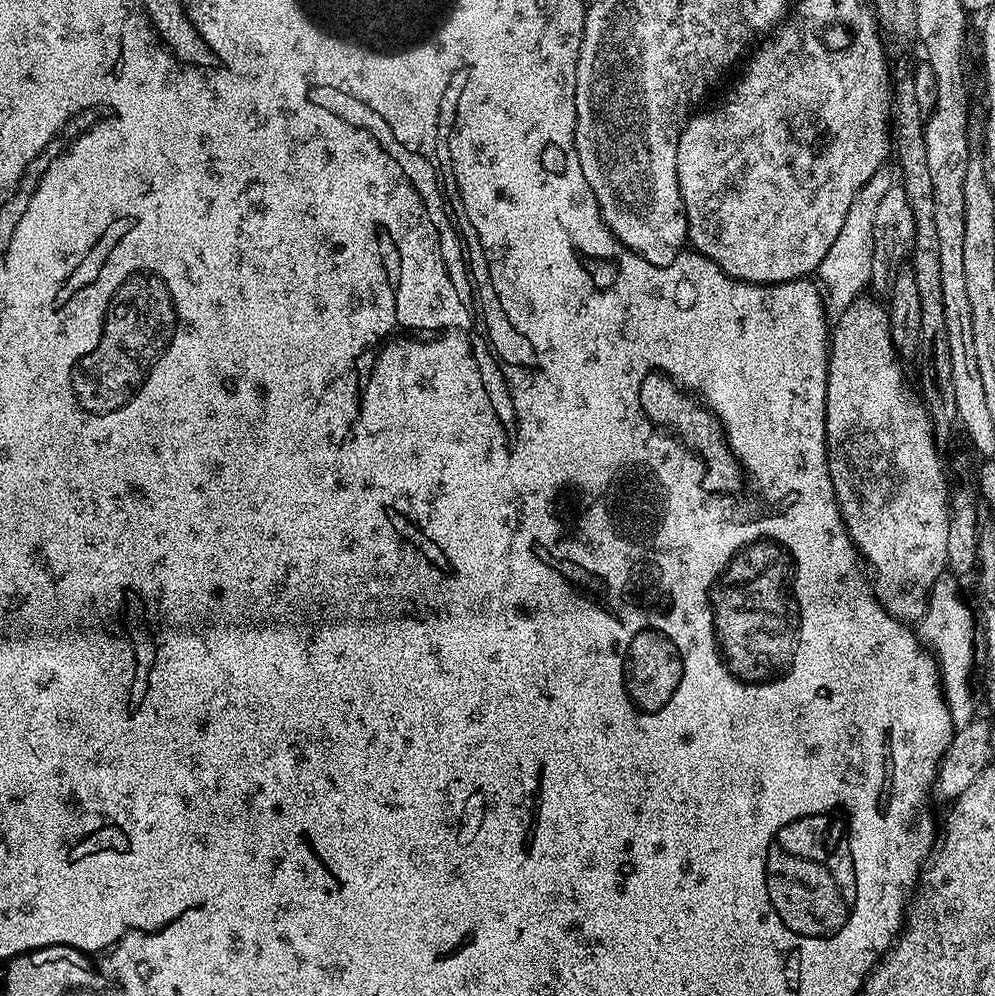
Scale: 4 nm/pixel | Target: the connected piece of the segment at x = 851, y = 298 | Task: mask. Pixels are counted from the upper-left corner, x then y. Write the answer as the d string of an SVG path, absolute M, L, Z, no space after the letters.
M888 166L880 168L870 178L870 182L866 182L862 190L858 190L854 202L850 202L846 222L842 230L838 230L838 238L834 238L834 246L830 246L826 258L822 258L820 263L818 277L820 276L821 281L819 280L819 283L822 285L827 307L831 311L833 308L833 313L839 314L850 307L869 287L872 278L872 255L874 254L874 217L886 190L894 187L894 172L893 169L891 172L890 168Z

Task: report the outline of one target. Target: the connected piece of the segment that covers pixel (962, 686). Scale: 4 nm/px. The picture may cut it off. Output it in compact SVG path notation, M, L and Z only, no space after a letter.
M945 572L935 580L934 586L928 592L927 608L918 632L927 651L936 658L940 682L944 685L944 699L948 701L953 721L963 726L969 724L977 715L976 700L972 697L972 667L976 664L978 620L973 609L970 610L960 598L958 584L957 577L949 572Z

